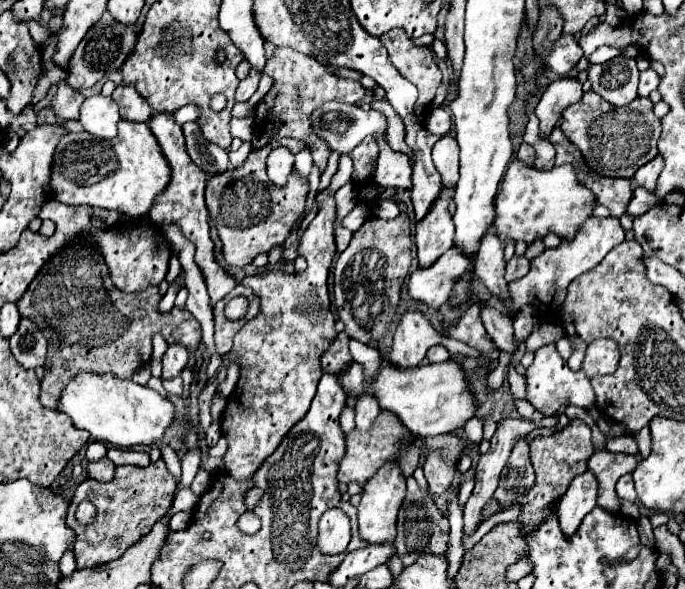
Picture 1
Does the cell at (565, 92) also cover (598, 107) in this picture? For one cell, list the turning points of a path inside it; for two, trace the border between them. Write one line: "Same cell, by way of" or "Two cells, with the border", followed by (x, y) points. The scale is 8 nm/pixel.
Two cells, with the border (558, 128), (558, 124), (562, 119), (562, 112), (564, 112), (564, 110), (567, 107), (574, 105), (578, 100), (580, 100), (584, 93)

